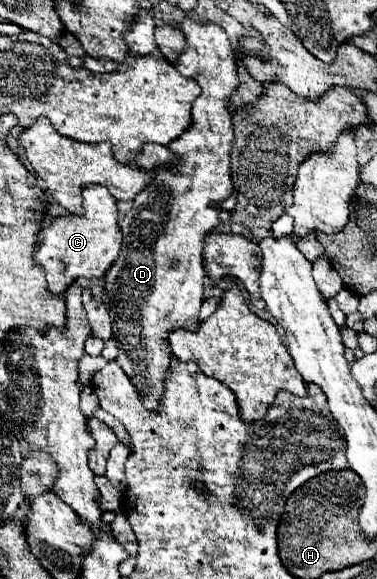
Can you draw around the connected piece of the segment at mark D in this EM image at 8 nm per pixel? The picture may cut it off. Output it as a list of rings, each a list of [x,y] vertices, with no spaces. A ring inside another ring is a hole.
[[[185,17],[185,19],[181,21],[181,31],[185,33],[187,45],[185,45],[185,49],[179,53],[179,59],[177,59],[177,63],[175,63],[175,69],[177,69],[181,75],[185,75],[185,77],[193,77],[193,79],[199,83],[199,87],[203,89],[201,95],[193,101],[193,111],[191,111],[191,113],[193,113],[193,123],[195,123],[195,125],[191,125],[181,137],[177,137],[175,141],[171,141],[171,143],[167,145],[167,149],[175,155],[175,159],[157,165],[157,175],[153,177],[151,185],[147,185],[147,189],[143,189],[143,191],[135,197],[131,211],[121,219],[123,251],[119,253],[117,267],[111,267],[111,269],[107,271],[107,277],[105,277],[105,281],[107,281],[105,287],[107,287],[109,299],[111,299],[109,315],[111,315],[111,321],[113,321],[113,335],[117,337],[117,345],[119,345],[117,363],[119,363],[121,369],[131,377],[131,381],[135,383],[135,387],[137,387],[139,393],[141,393],[143,405],[145,405],[147,409],[151,409],[151,411],[157,411],[157,407],[159,407],[157,401],[159,401],[159,397],[161,397],[161,393],[163,393],[163,379],[165,379],[165,371],[167,371],[167,367],[169,367],[167,363],[169,363],[171,349],[169,349],[167,345],[163,345],[163,341],[165,341],[167,335],[169,335],[171,331],[175,331],[175,329],[189,329],[189,331],[195,331],[195,329],[199,327],[199,323],[201,323],[201,319],[199,319],[199,309],[201,309],[201,303],[203,303],[203,285],[205,285],[203,241],[205,241],[205,235],[207,235],[211,229],[215,229],[215,227],[221,225],[221,219],[219,219],[219,215],[221,215],[221,203],[233,193],[233,181],[231,181],[231,169],[229,169],[229,161],[231,161],[229,153],[231,153],[231,147],[233,147],[233,125],[231,125],[231,113],[233,113],[233,111],[229,109],[229,101],[231,101],[233,91],[235,91],[237,85],[239,85],[239,81],[237,81],[235,53],[233,53],[233,49],[231,49],[231,45],[229,45],[227,33],[225,33],[225,29],[223,29],[221,25],[215,25],[215,23],[211,23],[211,21],[193,21],[193,19]],[[173,167],[175,167],[179,173],[173,173],[173,171],[171,171]]]

